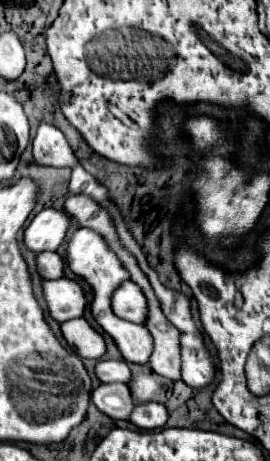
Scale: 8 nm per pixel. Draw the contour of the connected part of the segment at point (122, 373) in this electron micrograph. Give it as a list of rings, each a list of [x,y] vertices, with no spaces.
[[[99,360],[95,364],[95,376],[101,382],[129,382],[131,372],[123,360]]]

